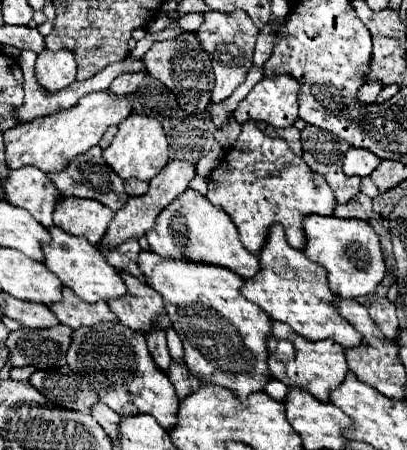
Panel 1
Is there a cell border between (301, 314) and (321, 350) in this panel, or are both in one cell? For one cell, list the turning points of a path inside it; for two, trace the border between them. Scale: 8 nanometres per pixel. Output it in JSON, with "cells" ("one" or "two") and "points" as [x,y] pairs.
{"cells":"two","points":[[272,320],[287,324],[295,333],[309,341],[334,339],[346,350]]}

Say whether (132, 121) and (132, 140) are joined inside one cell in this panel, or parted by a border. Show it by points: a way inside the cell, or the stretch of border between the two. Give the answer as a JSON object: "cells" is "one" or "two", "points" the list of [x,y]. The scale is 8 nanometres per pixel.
{"cells":"one","points":[[136,130]]}

